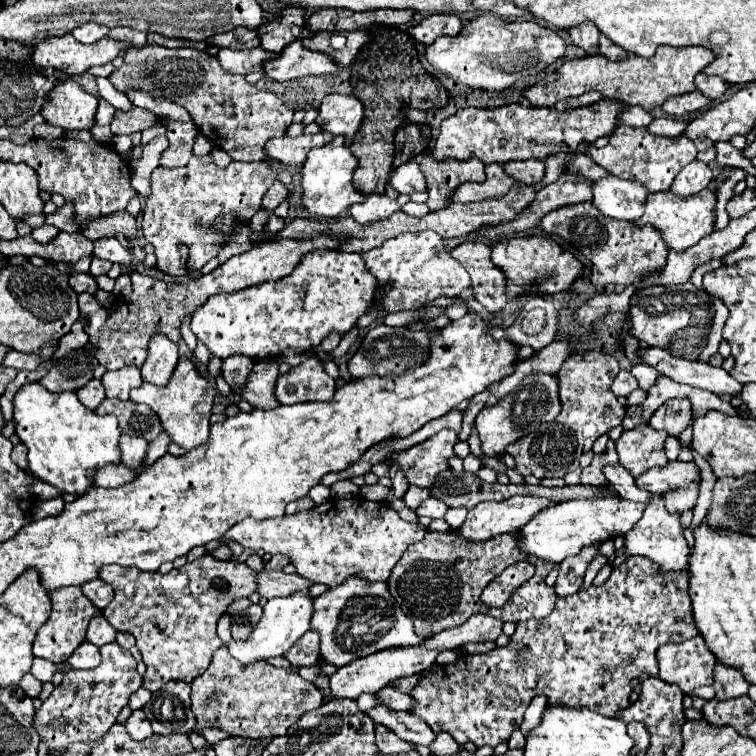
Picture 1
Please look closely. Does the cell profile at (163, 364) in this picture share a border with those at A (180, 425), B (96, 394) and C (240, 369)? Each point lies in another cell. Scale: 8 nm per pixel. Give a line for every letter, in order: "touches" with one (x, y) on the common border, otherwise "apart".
A: touches (169, 376)
B: apart
C: apart

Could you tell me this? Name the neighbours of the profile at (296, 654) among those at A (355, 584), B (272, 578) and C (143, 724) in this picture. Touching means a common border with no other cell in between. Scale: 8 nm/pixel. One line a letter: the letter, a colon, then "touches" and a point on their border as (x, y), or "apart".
A: touches (320, 641)
B: apart
C: apart

